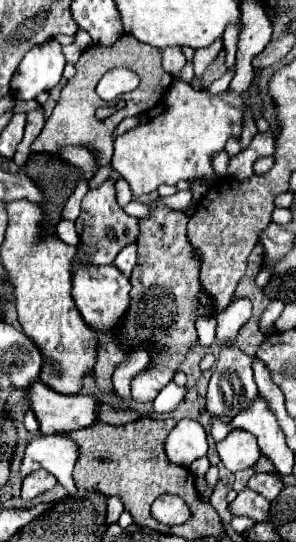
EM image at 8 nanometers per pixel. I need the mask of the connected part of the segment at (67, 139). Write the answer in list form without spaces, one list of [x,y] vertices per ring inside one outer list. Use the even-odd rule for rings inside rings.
[[[130,34],[120,36],[120,38],[114,42],[114,46],[108,46],[108,48],[104,48],[104,46],[90,46],[90,48],[86,48],[86,50],[82,52],[82,56],[80,56],[80,60],[78,60],[78,64],[76,64],[76,76],[70,78],[70,80],[66,82],[66,86],[62,88],[62,92],[60,92],[60,100],[58,100],[58,104],[56,104],[52,116],[46,120],[44,130],[42,130],[40,136],[32,142],[30,148],[32,148],[32,152],[48,154],[48,156],[54,158],[54,160],[62,160],[62,162],[66,162],[66,160],[62,158],[62,154],[60,154],[60,148],[64,148],[64,146],[84,146],[84,148],[88,148],[88,150],[94,154],[98,166],[104,168],[104,166],[108,166],[110,156],[112,156],[112,134],[114,134],[116,126],[118,126],[126,116],[144,114],[144,112],[148,112],[150,108],[154,108],[154,106],[164,98],[164,92],[168,90],[168,86],[172,84],[172,80],[174,80],[174,78],[162,68],[160,50],[156,50],[156,48],[152,48],[152,46],[144,46],[142,42],[138,42],[136,38],[132,38]],[[118,66],[136,72],[136,74],[140,76],[140,86],[138,86],[136,90],[124,94],[124,102],[126,102],[126,106],[124,106],[122,110],[118,110],[116,114],[112,114],[112,116],[106,118],[106,120],[98,120],[98,118],[96,118],[96,110],[98,110],[100,106],[104,106],[104,100],[96,94],[96,84],[100,82],[100,78],[102,78],[108,70],[118,68]]]

